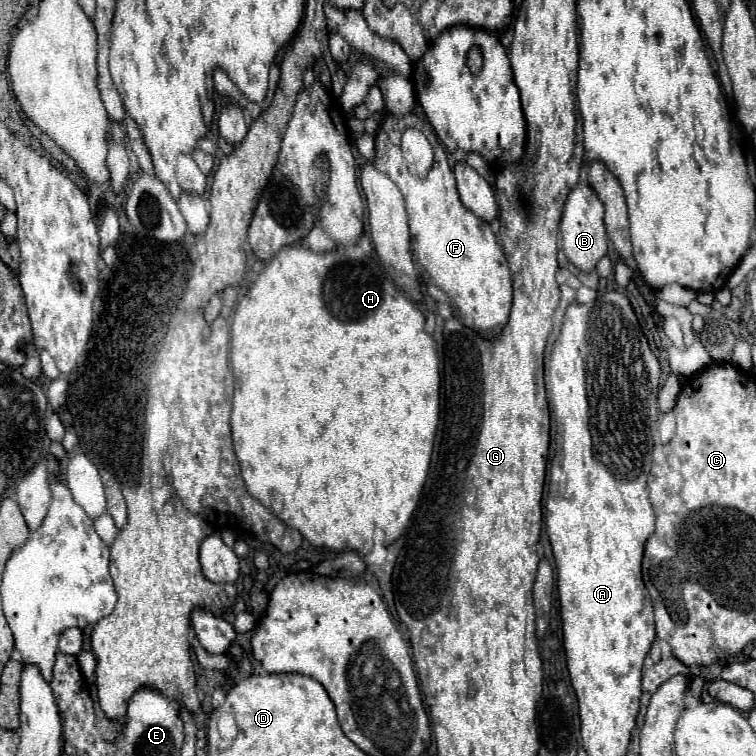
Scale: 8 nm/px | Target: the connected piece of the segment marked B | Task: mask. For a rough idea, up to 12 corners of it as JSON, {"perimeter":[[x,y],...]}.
{"perimeter":[[575,186],[561,220],[569,262],[593,272],[607,254],[603,204]]}

